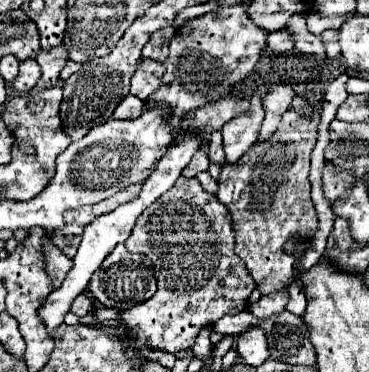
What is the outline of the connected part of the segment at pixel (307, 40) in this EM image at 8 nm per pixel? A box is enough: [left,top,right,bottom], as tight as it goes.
[285,16,325,58]

